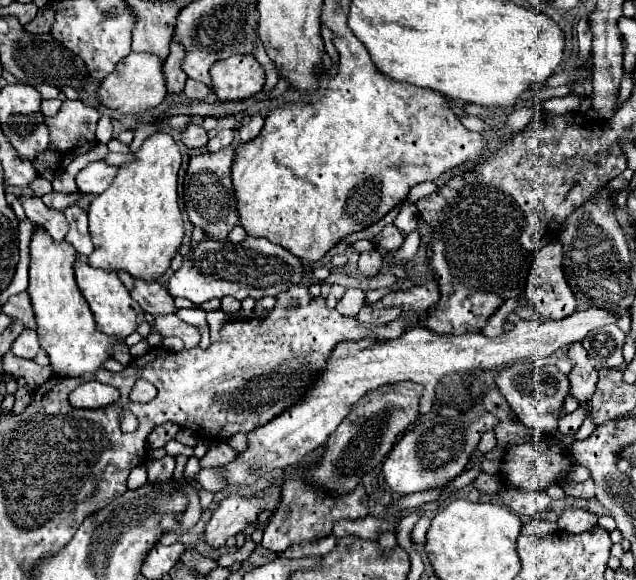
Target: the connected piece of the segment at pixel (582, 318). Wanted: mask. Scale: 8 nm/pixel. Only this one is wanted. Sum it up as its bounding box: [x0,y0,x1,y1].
[222,308,620,486]

